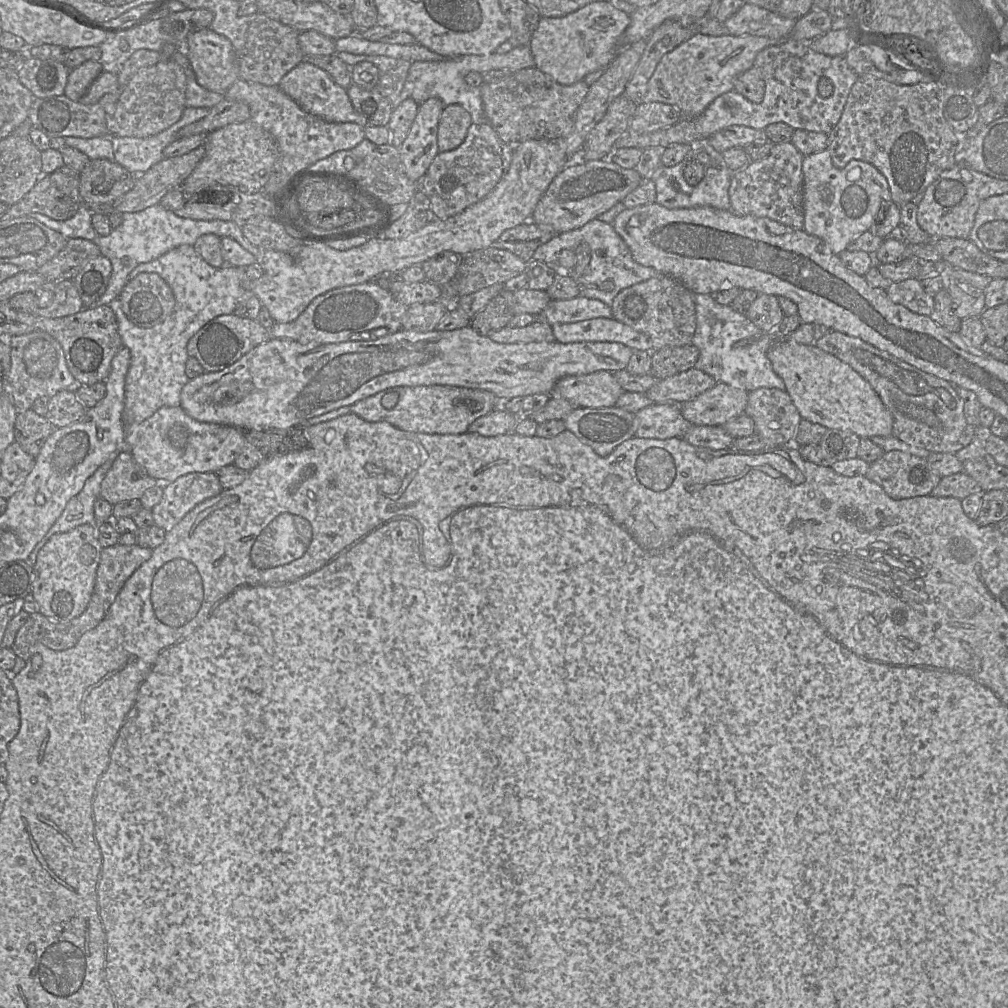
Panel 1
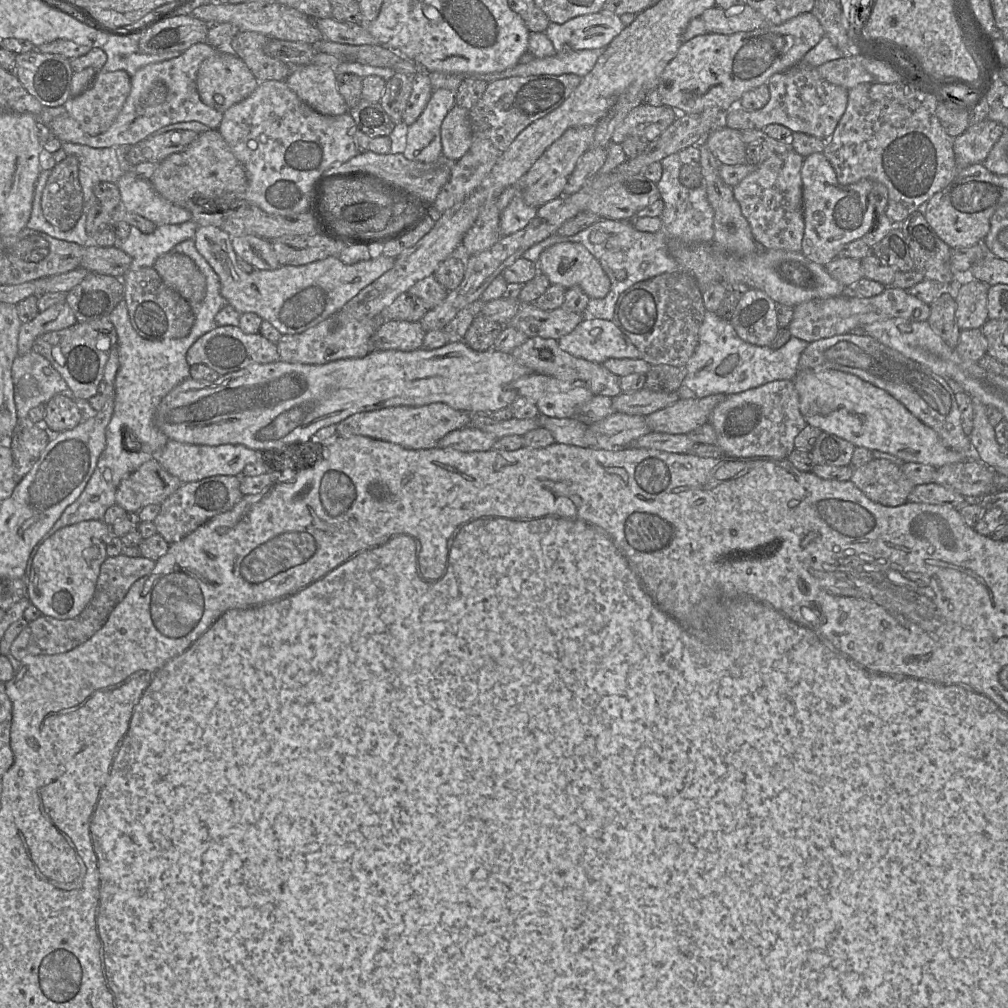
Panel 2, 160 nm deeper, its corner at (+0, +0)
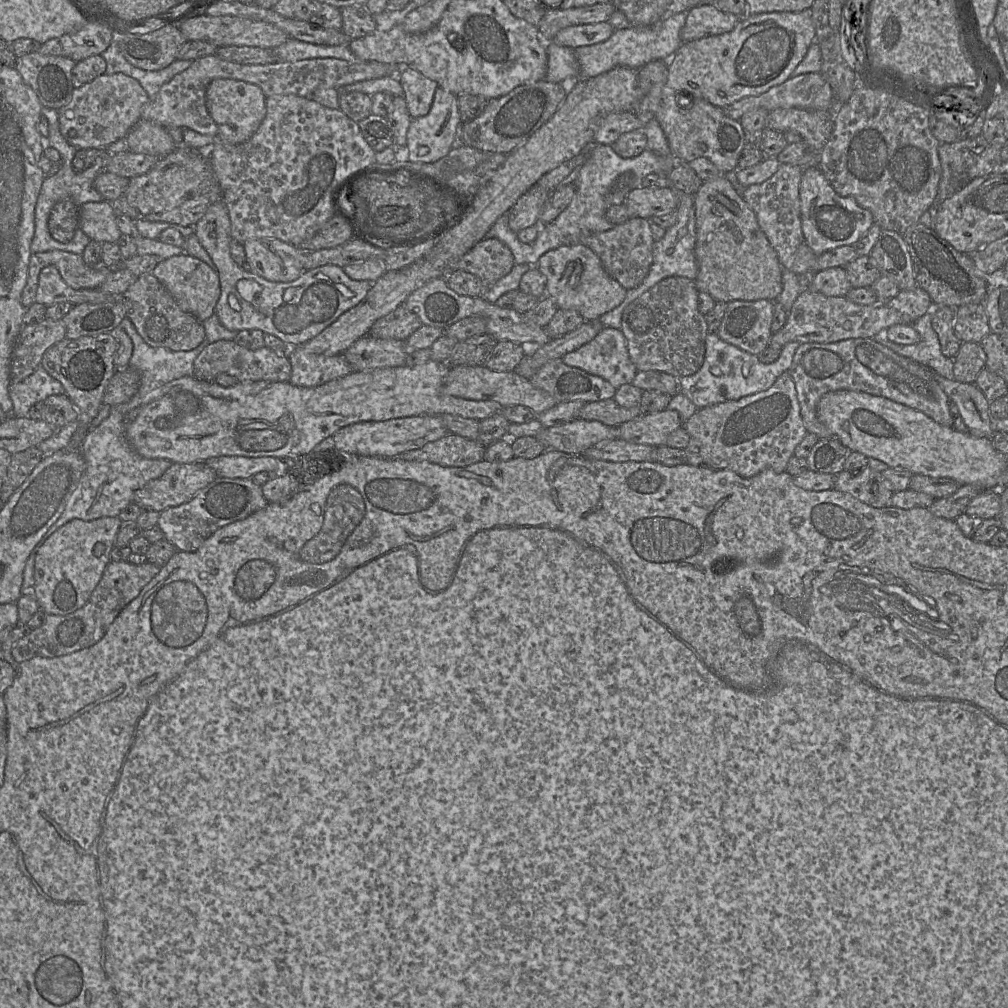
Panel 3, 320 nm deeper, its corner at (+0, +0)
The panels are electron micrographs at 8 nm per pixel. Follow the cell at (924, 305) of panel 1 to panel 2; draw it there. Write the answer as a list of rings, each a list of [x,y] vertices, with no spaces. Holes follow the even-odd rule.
[[[886,287],[879,295],[870,298],[858,298],[845,293],[837,297],[813,299],[793,307],[793,317],[787,327],[791,336],[808,343],[836,335],[854,333],[862,335],[862,328],[868,324],[891,318],[903,318],[909,321],[927,321],[930,306],[906,290]]]

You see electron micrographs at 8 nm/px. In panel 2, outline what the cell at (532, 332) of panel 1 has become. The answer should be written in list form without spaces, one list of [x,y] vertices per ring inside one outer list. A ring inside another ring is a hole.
[[[542,337],[527,338],[511,354],[518,363],[527,367],[533,373],[551,376],[571,384],[584,385],[594,396],[602,395],[613,398],[622,393],[620,377],[607,370],[602,364],[590,362],[563,351],[555,339]]]

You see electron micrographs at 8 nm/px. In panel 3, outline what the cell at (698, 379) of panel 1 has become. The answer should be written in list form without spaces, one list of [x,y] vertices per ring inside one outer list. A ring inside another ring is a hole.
[[[614,398],[585,403],[578,414],[579,419],[599,421],[607,426],[617,427],[642,414],[640,406],[626,408],[617,404]]]

